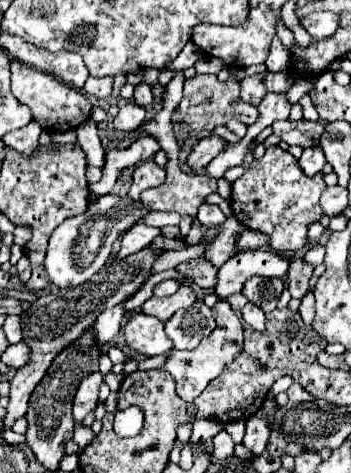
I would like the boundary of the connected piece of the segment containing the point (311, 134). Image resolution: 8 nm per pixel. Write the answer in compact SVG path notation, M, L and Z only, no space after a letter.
M275 121L272 124L273 133L281 137L281 141L285 141L287 145L299 145L299 147L317 147L319 145L319 137L323 133L323 125L317 121Z

